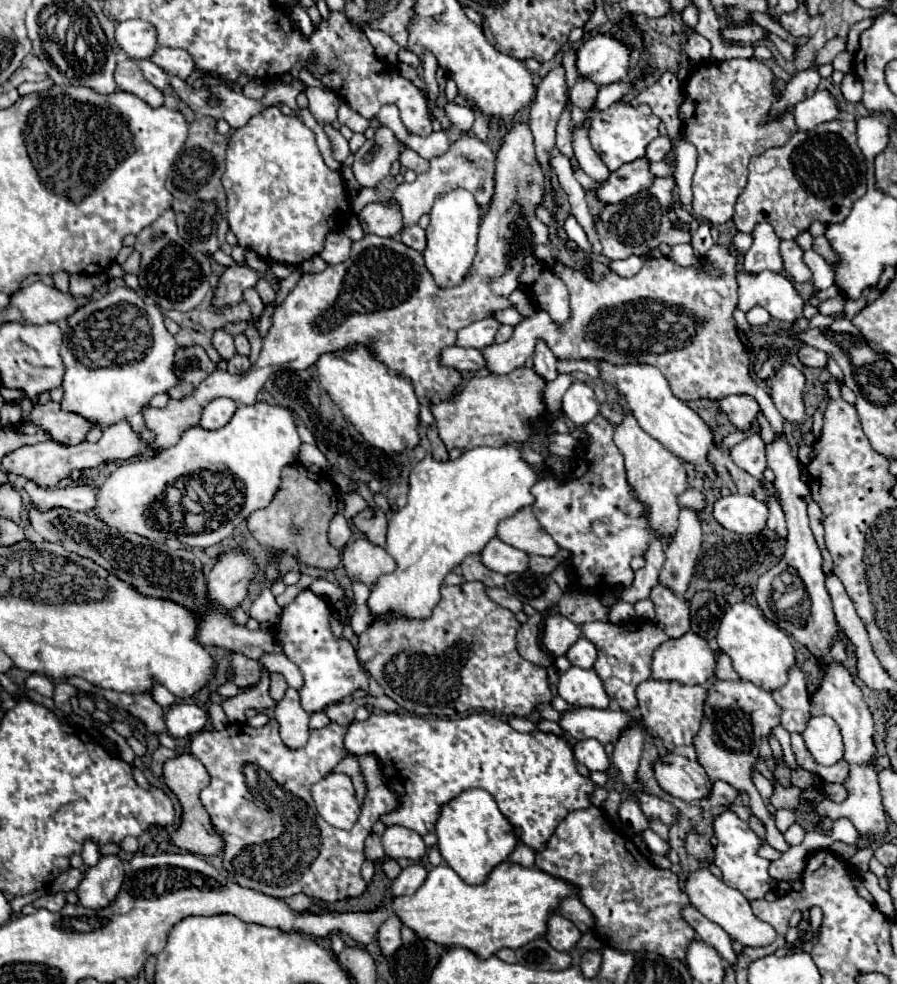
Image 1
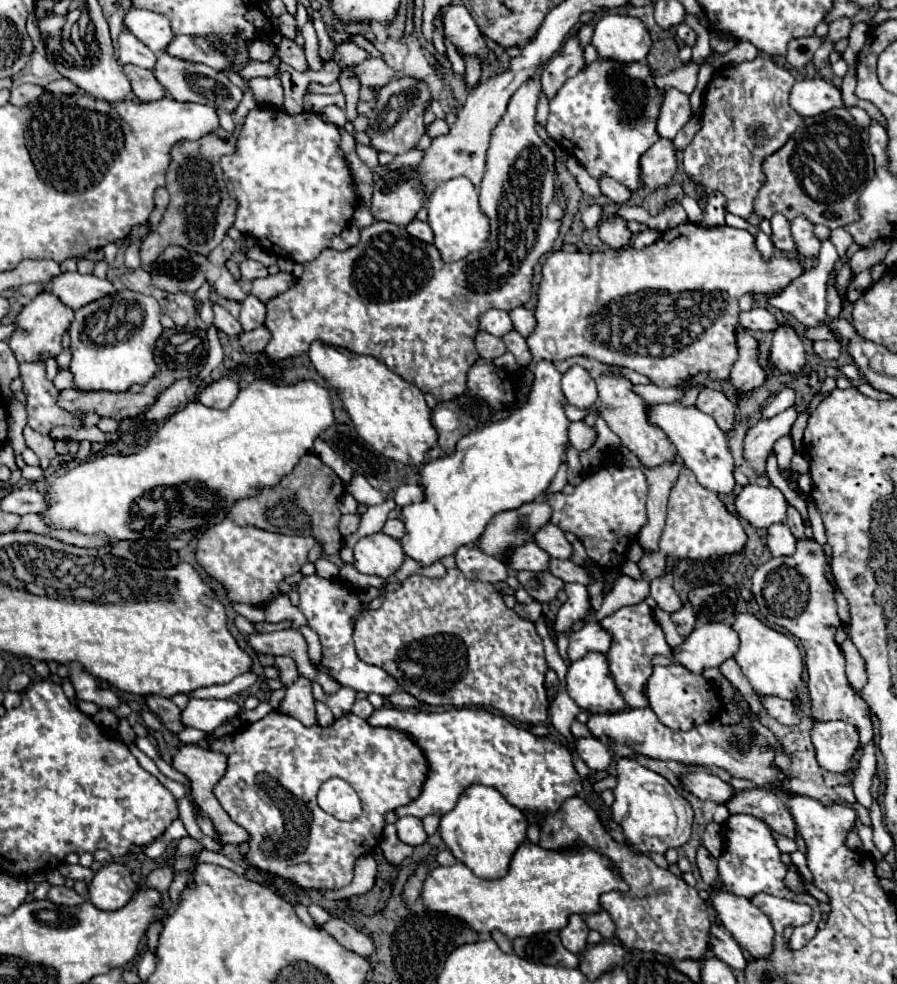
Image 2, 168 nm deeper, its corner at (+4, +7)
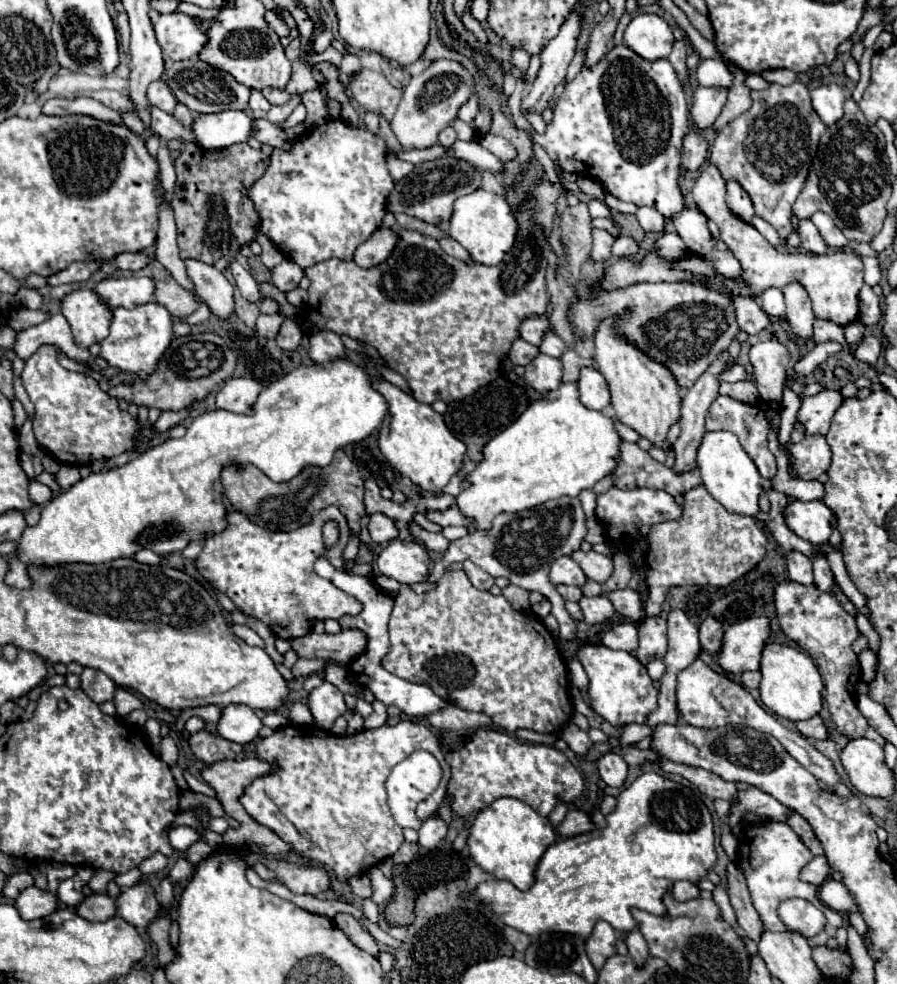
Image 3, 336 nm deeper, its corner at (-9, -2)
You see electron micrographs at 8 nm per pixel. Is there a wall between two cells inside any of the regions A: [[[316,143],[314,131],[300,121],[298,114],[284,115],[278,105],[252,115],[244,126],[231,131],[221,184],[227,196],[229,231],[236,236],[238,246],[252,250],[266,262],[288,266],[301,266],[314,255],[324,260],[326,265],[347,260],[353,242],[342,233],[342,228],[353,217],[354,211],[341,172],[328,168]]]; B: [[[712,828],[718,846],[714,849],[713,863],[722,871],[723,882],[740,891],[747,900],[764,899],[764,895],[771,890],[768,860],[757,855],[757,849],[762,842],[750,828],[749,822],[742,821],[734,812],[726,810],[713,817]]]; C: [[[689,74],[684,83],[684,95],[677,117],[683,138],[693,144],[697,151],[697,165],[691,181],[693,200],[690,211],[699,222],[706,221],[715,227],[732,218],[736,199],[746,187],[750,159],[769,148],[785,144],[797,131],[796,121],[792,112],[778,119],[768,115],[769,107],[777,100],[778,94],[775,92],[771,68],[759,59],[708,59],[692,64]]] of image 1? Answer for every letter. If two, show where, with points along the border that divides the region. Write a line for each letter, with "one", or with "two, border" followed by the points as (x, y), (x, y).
A: two, border (341, 231), (332, 230), (323, 239), (322, 247), (317, 255)
B: one
C: one

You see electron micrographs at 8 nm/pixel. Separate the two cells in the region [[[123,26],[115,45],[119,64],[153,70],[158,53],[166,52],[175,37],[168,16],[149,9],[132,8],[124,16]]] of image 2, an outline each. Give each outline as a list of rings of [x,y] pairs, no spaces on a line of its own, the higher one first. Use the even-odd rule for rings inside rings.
[[[132,8],[124,16],[123,26],[145,43],[154,54],[166,52],[175,37],[168,16],[149,9]]]
[[[125,27],[120,32],[115,47],[117,61],[122,67],[132,64],[136,67],[153,70],[156,66],[158,54],[154,54],[145,43],[142,43]]]

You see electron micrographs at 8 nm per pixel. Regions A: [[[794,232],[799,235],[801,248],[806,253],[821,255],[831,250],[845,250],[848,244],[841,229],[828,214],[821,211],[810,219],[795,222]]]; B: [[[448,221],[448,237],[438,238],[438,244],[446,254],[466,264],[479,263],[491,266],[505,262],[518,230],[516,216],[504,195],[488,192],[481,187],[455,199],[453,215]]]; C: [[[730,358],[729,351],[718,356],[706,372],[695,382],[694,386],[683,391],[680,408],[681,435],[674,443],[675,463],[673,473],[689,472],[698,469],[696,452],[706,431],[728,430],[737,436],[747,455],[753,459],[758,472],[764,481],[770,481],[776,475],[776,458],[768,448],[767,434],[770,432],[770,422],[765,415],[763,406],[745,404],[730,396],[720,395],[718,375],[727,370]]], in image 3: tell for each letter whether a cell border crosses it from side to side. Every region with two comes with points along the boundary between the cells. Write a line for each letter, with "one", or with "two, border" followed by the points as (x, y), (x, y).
A: two, border (810, 219), (824, 244), (830, 250)
B: two, border (448, 237), (452, 237), (474, 262)
C: two, border (719, 394), (708, 406), (704, 424), (706, 430)

